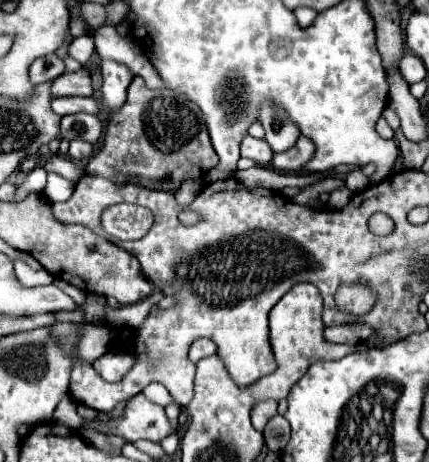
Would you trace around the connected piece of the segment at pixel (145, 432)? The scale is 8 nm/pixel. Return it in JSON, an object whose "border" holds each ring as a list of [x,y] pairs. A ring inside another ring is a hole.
{"border":[[[143,393],[131,397],[123,415],[111,417],[105,413],[97,413],[91,425],[81,425],[79,429],[93,429],[103,435],[117,435],[127,443],[135,443],[139,439],[159,443],[177,429],[171,425],[165,409],[153,401],[149,401]]]}

